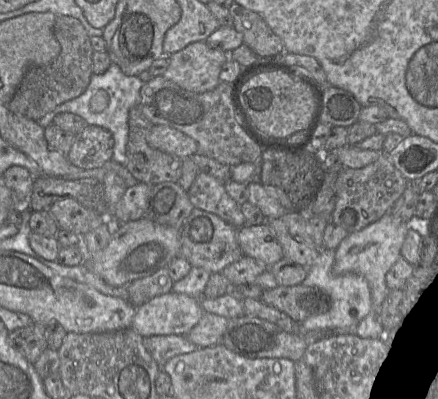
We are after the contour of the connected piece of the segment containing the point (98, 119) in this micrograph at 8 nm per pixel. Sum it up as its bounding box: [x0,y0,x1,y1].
[38,63,143,166]

